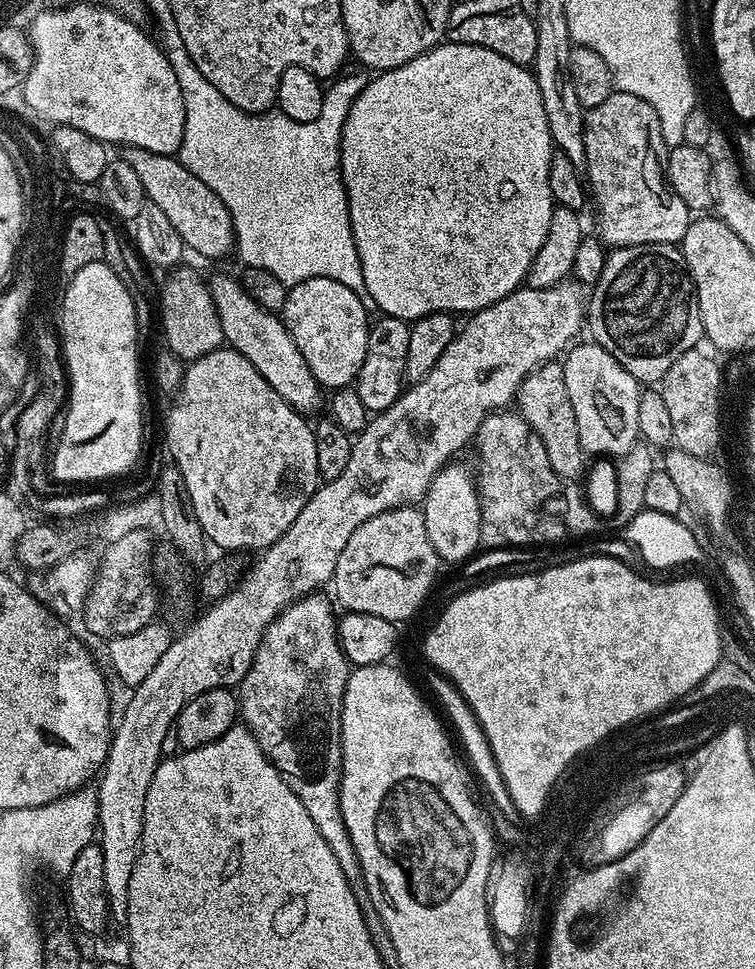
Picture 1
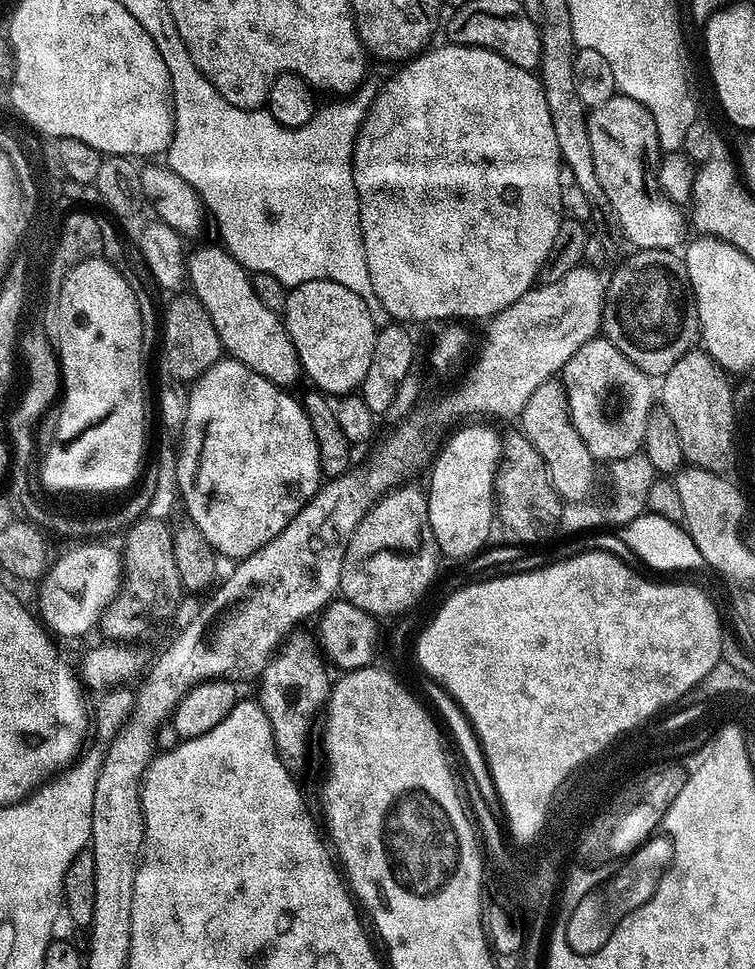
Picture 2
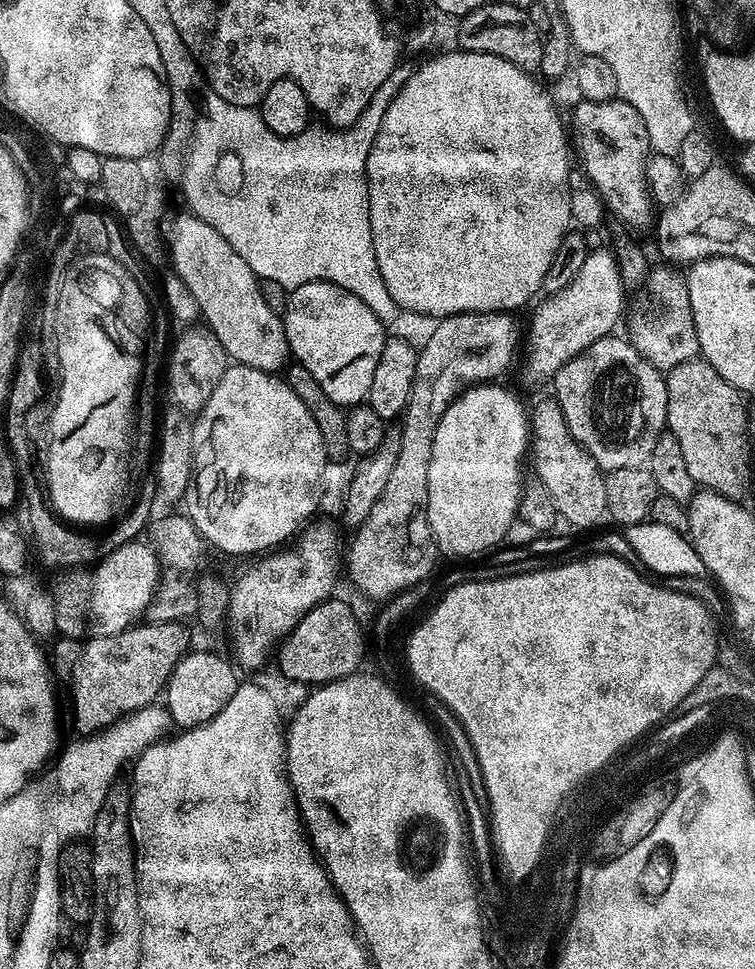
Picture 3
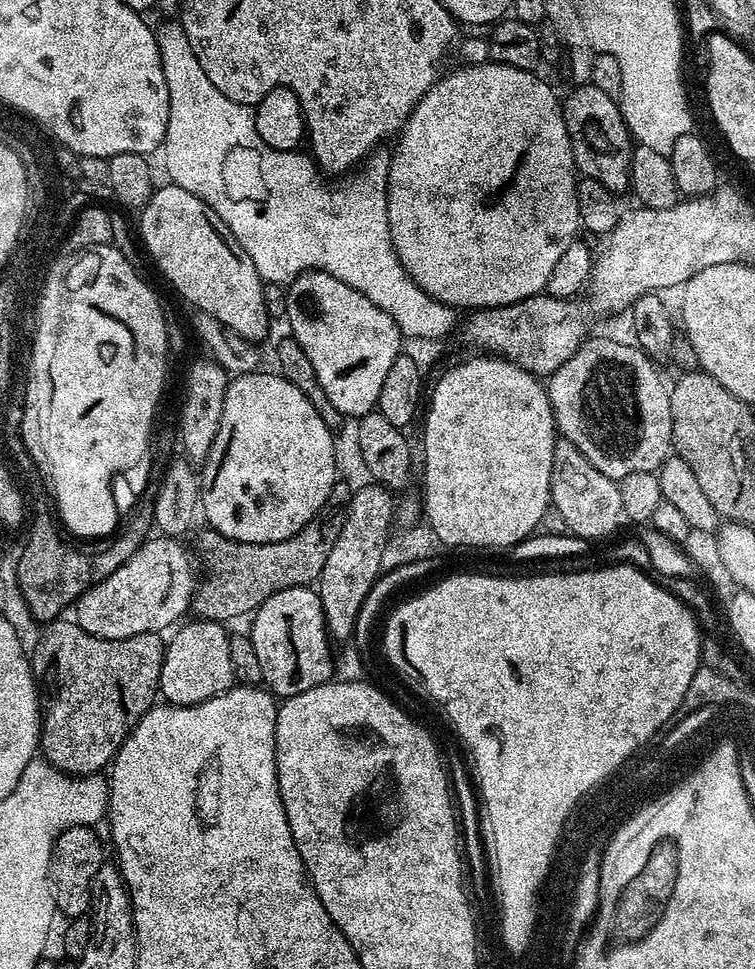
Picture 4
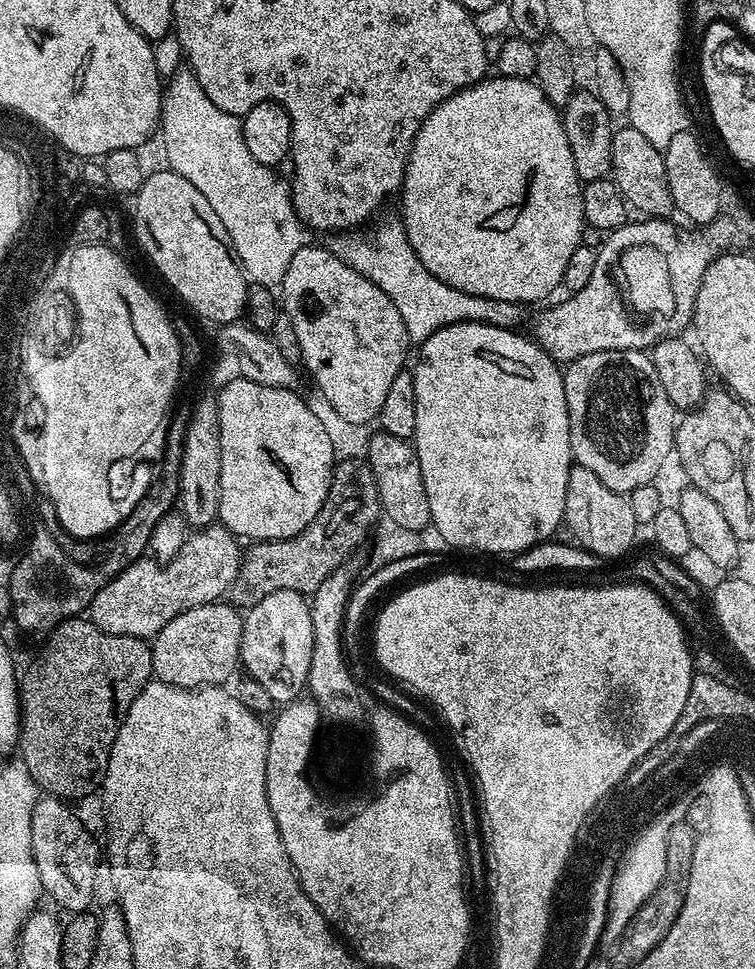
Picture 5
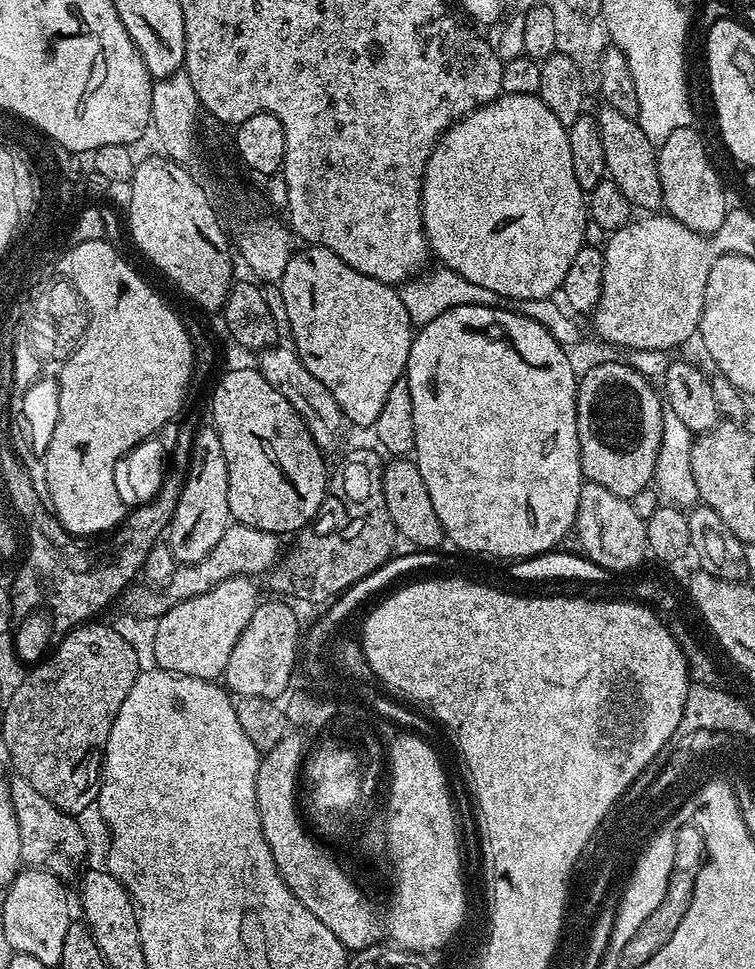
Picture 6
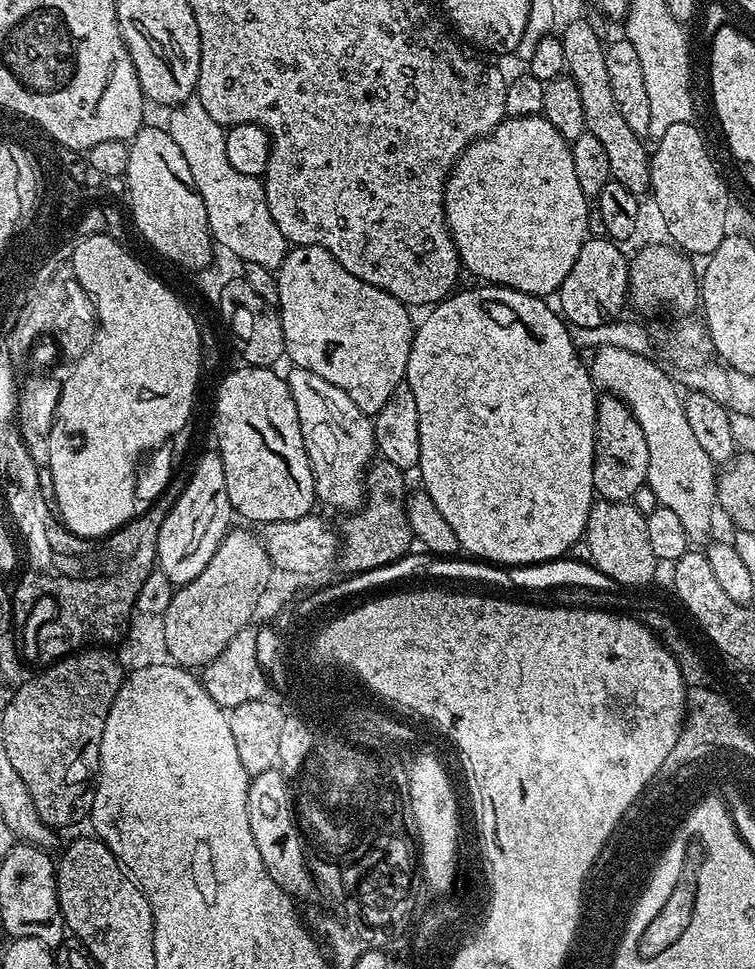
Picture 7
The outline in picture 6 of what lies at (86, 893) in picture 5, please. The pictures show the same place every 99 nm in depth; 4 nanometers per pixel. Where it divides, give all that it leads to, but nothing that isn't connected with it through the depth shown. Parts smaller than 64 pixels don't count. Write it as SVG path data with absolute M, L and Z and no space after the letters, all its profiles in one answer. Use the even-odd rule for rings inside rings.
M13 775L9 779L8 789L14 806L14 818L18 822L21 861L29 868L41 868L65 882L71 882L76 875L77 879L85 867L84 855L88 852L88 840L80 829L81 821L69 812L58 810L50 798L42 798L42 794L38 794L26 778Z

